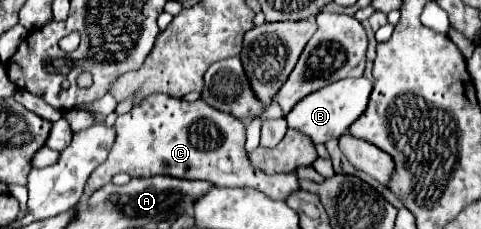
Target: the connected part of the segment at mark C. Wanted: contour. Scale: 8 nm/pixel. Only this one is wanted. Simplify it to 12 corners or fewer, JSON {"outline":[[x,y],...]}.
{"outline":[[146,96],[118,116],[114,146],[82,200],[118,172],[250,186],[274,200],[244,152],[244,122],[202,100]]}

